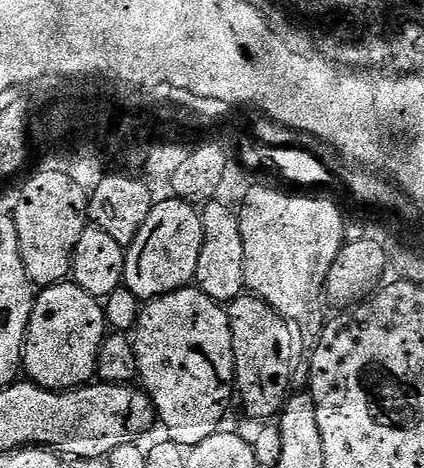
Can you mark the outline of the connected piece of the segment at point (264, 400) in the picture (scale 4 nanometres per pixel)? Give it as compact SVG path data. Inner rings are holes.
M242 294L228 303L227 316L233 336L235 357L235 394L243 401L247 414L259 420L271 420L283 409L283 403L292 393L291 377L299 362L300 339L287 319L262 298Z

